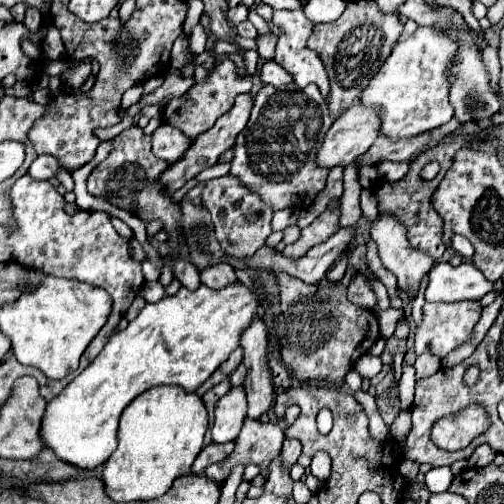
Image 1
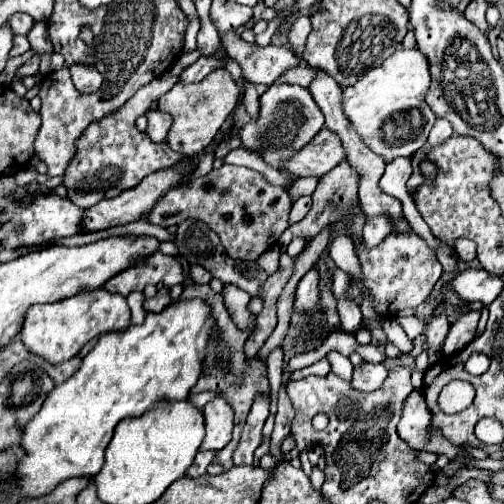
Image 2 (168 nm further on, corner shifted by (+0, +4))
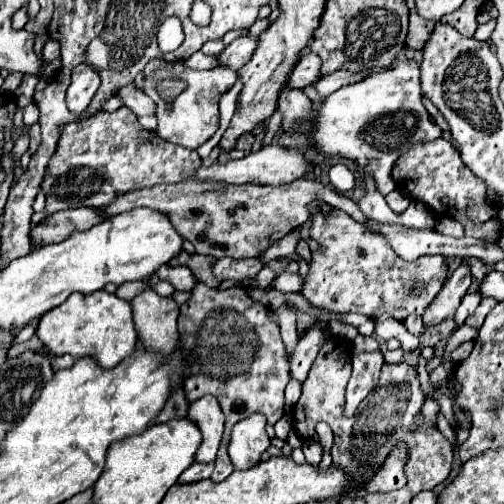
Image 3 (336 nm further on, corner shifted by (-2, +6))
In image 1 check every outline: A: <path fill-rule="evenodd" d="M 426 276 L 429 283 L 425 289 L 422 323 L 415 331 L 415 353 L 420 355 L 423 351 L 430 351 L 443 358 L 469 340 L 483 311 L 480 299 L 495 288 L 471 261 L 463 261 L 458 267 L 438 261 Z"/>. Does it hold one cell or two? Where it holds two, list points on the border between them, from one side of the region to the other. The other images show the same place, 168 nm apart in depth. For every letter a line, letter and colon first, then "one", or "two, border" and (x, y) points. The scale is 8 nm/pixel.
A: two, border (479, 300), (452, 302), (426, 302)

